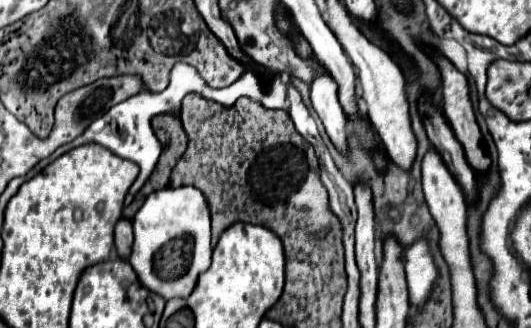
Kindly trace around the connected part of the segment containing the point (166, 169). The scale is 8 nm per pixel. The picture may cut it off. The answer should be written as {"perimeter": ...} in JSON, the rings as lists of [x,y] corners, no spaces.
{"perimeter":[[[174,113],[156,115],[152,119],[152,129],[162,143],[162,155],[160,155],[160,161],[158,161],[152,177],[144,183],[144,191],[140,189],[140,193],[136,193],[134,201],[124,209],[124,217],[134,217],[150,193],[168,187],[170,173],[172,173],[174,165],[178,163],[178,159],[182,157],[186,143],[188,143],[180,115],[174,115]]]}

